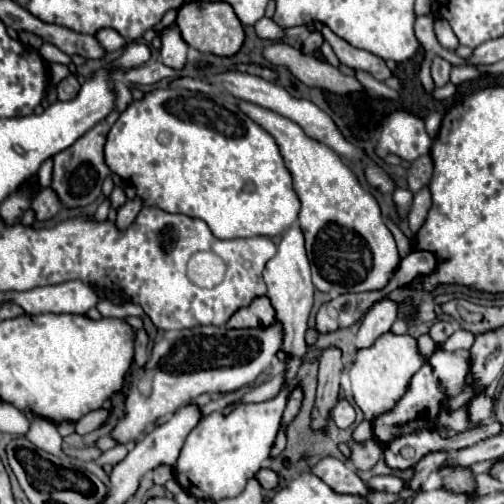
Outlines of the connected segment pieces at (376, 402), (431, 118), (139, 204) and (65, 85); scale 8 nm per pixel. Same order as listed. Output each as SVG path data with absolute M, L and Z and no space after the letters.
M387 333L381 335L373 347L357 351L353 357L353 365L349 369L349 379L355 403L363 411L365 419L373 421L375 417L391 411L405 395L411 377L421 369L421 365L423 359L417 353L417 341L409 335Z
M429 113L427 115L427 119L425 119L425 129L427 129L427 133L435 139L435 135L439 133L439 127L441 127L441 113Z
M135 197L135 199L131 199L131 201L127 201L123 207L119 207L119 213L117 213L117 227L119 229L127 229L133 221L135 221L135 217L137 217L137 213L143 209L145 205L143 205L143 201L139 199L139 197Z
M69 75L67 79L63 79L61 83L59 83L59 87L57 87L57 93L59 93L59 99L63 101L63 99L73 99L75 95L77 95L77 91L79 91L79 81L77 81L77 77L75 75Z

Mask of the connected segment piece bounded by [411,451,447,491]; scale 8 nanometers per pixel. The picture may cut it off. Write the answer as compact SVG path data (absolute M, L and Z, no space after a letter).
M433 451L433 453L427 453L417 465L415 465L415 475L411 479L411 489L413 491L419 491L421 483L429 477L429 473L437 471L447 459L447 453L445 451Z

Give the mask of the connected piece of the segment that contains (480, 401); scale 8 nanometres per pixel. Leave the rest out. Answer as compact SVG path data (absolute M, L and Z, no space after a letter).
M477 395L475 399L469 401L469 411L471 411L471 423L483 421L487 417L491 417L491 407L493 407L493 399L487 395Z

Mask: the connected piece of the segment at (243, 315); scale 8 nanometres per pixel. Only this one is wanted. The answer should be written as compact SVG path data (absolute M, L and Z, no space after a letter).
M255 297L251 305L239 309L229 321L229 329L245 329L245 327L269 327L275 321L275 311L267 297Z

